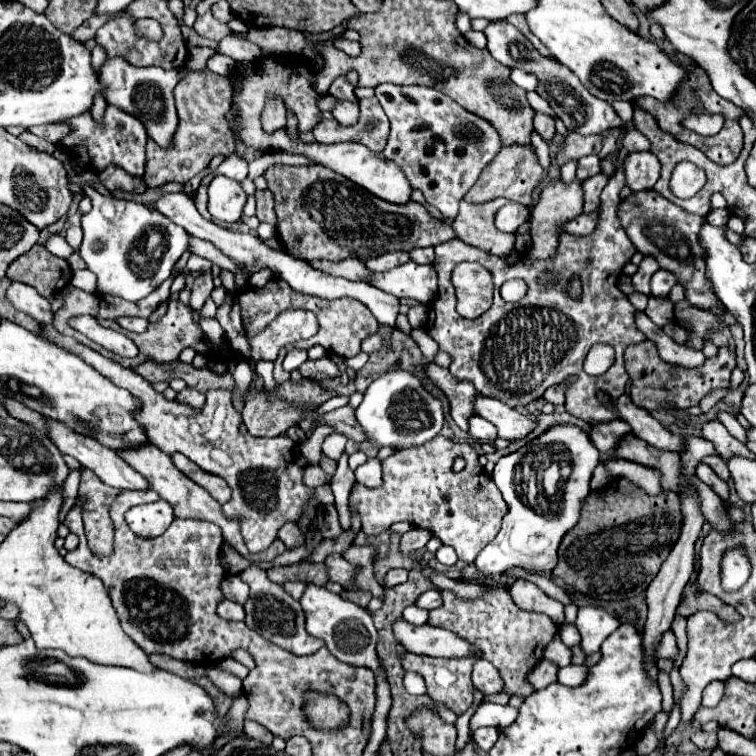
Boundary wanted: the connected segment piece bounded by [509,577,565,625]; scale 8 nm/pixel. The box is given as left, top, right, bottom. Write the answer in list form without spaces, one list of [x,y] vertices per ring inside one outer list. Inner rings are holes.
[[[519,577],[511,587],[509,593],[513,601],[525,609],[525,611],[537,611],[549,615],[555,623],[563,625],[563,604],[559,601],[547,597],[535,583],[529,583],[527,579]]]

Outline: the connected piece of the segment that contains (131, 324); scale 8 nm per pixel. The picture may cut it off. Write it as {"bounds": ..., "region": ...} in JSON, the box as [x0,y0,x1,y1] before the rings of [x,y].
{"bounds":[117,317,149,333],"region":[[[121,317],[117,319],[117,323],[123,327],[123,329],[129,329],[129,331],[135,331],[135,333],[143,333],[149,325],[147,319],[129,319],[129,317]]]}

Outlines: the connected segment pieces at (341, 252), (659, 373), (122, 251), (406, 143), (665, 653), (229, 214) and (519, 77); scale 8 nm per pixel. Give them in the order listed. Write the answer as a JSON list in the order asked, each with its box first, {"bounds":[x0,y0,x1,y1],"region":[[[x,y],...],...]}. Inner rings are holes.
[{"bounds":[263,165,455,261],"region":[[[271,165],[263,177],[275,195],[277,235],[281,247],[297,259],[343,261],[357,257],[367,261],[389,251],[413,251],[415,247],[435,247],[455,237],[451,225],[435,219],[421,203],[395,205],[375,197],[343,175],[321,165]]]},{"bounds":[625,340,735,411],"region":[[[646,340],[639,344],[629,345],[625,351],[625,369],[631,377],[631,399],[635,405],[651,411],[657,409],[659,403],[673,403],[679,409],[689,409],[699,405],[701,397],[715,387],[727,387],[731,371],[735,369],[735,353],[721,347],[719,353],[707,359],[697,369],[685,369],[679,365],[669,365],[658,355],[657,348],[652,341]]]},{"bounds":[79,185,203,301],"region":[[[83,185],[82,189],[91,197],[93,209],[81,219],[83,243],[81,243],[79,255],[87,263],[87,269],[95,273],[97,293],[101,295],[115,295],[125,301],[143,299],[171,275],[171,267],[179,261],[179,257],[189,245],[195,247],[195,241],[203,241],[203,239],[193,239],[193,243],[189,243],[187,233],[183,233],[179,225],[175,225],[171,219],[167,219],[159,211],[149,211],[143,203],[105,197],[88,185]],[[151,227],[157,227],[165,239],[165,249],[159,261],[149,259],[145,253],[143,235]]]},{"bounds":[375,83,503,219],"region":[[[381,83],[375,89],[375,97],[391,123],[383,155],[401,167],[411,187],[425,195],[427,205],[441,211],[445,219],[453,219],[463,195],[503,147],[497,129],[431,87]]]},{"bounds":[657,631,679,661],"region":[[[667,631],[667,633],[663,635],[663,641],[661,641],[659,649],[657,649],[657,655],[663,657],[663,659],[671,659],[671,661],[677,659],[677,655],[679,655],[679,645],[677,645],[677,637],[675,637],[673,631]]]},{"bounds":[209,175,247,221],"region":[[[225,175],[213,177],[209,185],[209,213],[221,221],[237,221],[243,215],[247,195],[235,179]]]},{"bounds":[509,69,537,91],"region":[[[513,69],[509,77],[511,77],[511,81],[513,81],[517,87],[521,87],[521,89],[525,89],[525,91],[535,91],[535,89],[537,89],[537,79],[535,79],[535,75],[531,75],[531,73],[525,73],[525,71],[521,71],[521,69]]]}]

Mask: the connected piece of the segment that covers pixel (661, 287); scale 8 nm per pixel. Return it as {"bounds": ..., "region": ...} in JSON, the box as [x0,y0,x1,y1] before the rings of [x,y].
{"bounds":[651,269,677,297],"region":[[[659,269],[653,277],[651,277],[651,295],[655,297],[667,297],[671,287],[677,283],[677,277],[673,277],[671,271]]]}

